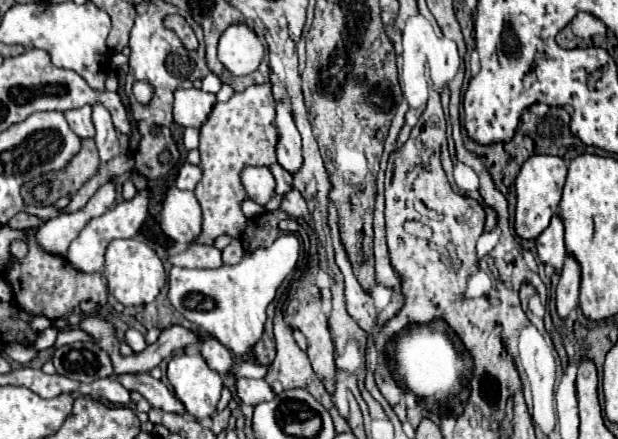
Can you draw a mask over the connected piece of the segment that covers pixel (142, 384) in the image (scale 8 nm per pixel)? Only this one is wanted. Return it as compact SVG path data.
M148 372L120 374L120 376L116 376L116 380L128 392L140 392L154 408L160 408L160 410L166 410L166 412L176 412L176 414L186 414L180 400L164 386L164 382L154 380Z

